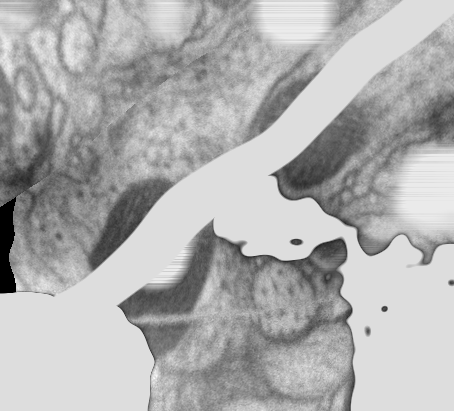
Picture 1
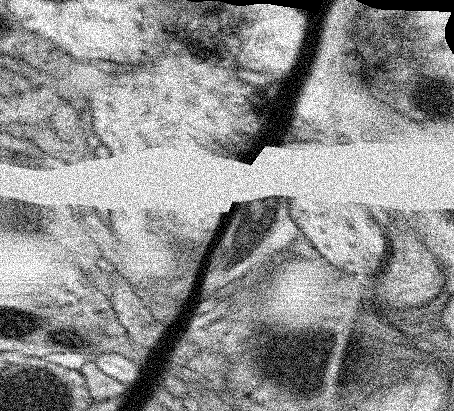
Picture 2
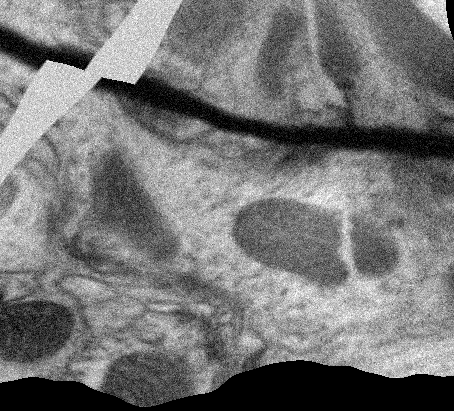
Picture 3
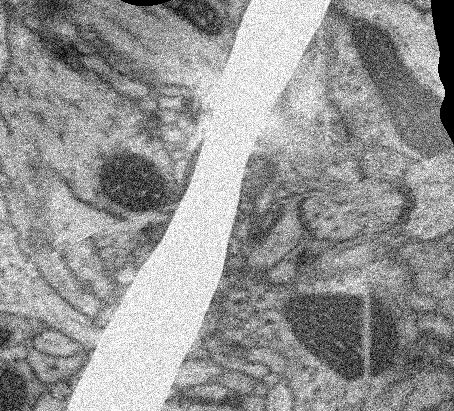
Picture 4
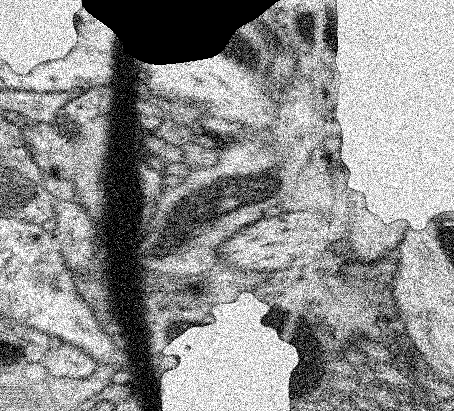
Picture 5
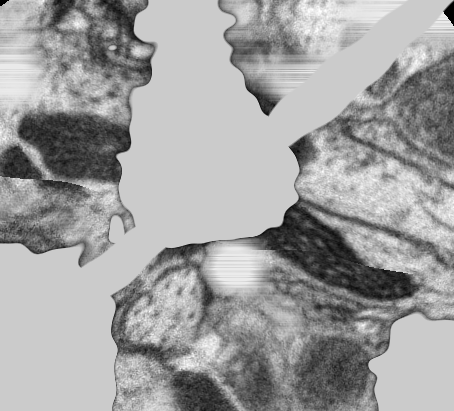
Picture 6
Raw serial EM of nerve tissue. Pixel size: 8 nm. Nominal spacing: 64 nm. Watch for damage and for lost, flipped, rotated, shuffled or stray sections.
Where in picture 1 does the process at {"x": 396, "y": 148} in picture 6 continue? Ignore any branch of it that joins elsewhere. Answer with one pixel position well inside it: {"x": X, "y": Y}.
{"x": 199, "y": 48}

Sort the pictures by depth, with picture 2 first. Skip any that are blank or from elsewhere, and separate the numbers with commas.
2, 4, 5, 1, 3, 6

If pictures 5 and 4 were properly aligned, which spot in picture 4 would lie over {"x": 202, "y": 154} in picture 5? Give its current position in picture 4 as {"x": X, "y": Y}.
{"x": 187, "y": 126}

